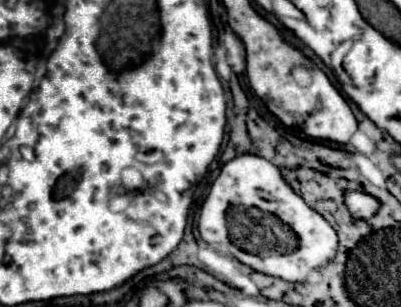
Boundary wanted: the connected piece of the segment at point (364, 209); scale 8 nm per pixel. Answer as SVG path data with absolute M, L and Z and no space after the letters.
M361 192L345 194L345 202L347 202L351 214L355 218L363 218L363 220L369 220L377 212L377 206L379 206L379 202L373 196L361 194Z

